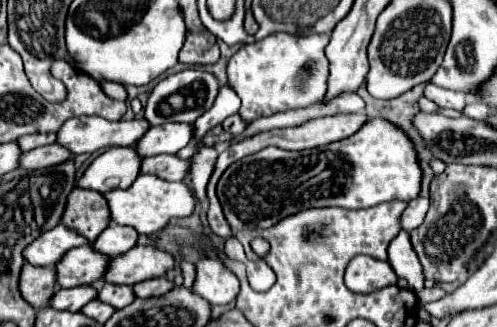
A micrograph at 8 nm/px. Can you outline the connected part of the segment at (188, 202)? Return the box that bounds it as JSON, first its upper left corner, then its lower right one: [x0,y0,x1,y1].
[105,174,195,234]

